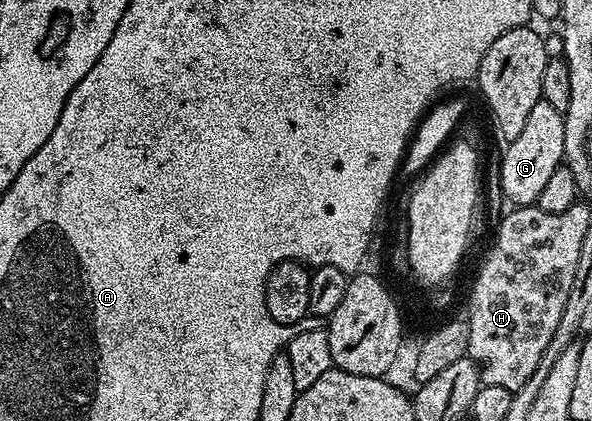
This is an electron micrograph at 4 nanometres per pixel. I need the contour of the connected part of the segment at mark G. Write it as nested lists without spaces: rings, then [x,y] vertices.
[[[542,98],[531,108],[531,114],[523,124],[523,133],[519,133],[519,137],[515,137],[515,141],[511,141],[502,150],[505,152],[501,155],[501,191],[510,199],[510,204],[536,204],[539,193],[543,193],[551,173],[555,173],[555,169],[562,166],[565,157],[564,128],[564,114],[555,109],[555,105],[547,105],[547,101]]]

